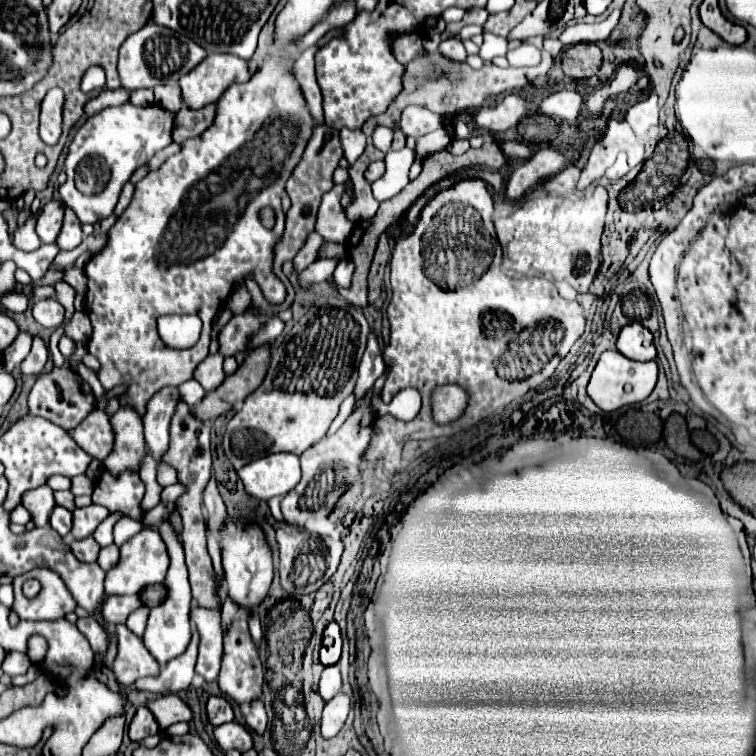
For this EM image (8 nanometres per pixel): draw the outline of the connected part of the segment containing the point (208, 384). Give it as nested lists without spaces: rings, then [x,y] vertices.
[[[212,354],[196,366],[194,380],[198,380],[206,392],[216,390],[224,382],[226,376],[222,370],[222,362],[224,362],[224,358],[220,358],[220,354]]]

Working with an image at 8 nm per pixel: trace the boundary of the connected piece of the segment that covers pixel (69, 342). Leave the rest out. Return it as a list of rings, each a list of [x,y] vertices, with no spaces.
[[[62,336],[60,338],[60,342],[58,342],[58,348],[60,348],[60,352],[62,352],[62,356],[66,358],[66,360],[70,360],[72,356],[74,356],[74,348],[76,348],[76,342],[70,338],[70,336]]]

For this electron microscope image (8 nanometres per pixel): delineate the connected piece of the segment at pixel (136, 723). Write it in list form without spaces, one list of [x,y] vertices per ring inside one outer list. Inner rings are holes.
[[[140,706],[130,722],[130,738],[134,742],[140,742],[142,738],[150,736],[150,734],[158,734],[160,726],[156,722],[156,718],[150,714],[148,706]]]

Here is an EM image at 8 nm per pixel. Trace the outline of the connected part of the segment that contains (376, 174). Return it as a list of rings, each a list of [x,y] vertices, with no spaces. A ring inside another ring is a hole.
[[[372,162],[372,164],[368,166],[368,170],[366,170],[366,180],[368,180],[368,182],[374,182],[374,180],[382,178],[384,172],[386,172],[386,164],[384,164],[384,162]]]

